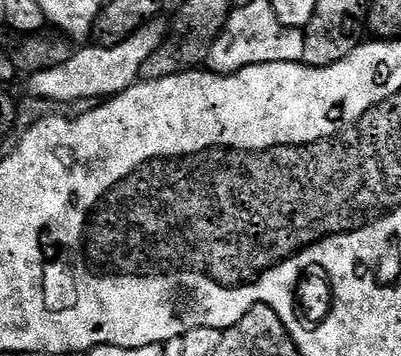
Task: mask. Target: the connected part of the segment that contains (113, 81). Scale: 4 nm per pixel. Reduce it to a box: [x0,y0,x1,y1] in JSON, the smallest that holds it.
[28,18,166,105]

